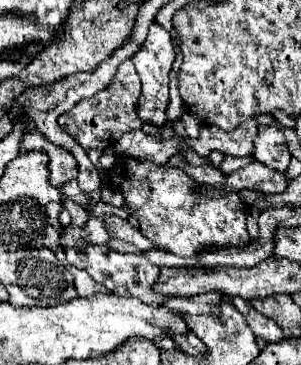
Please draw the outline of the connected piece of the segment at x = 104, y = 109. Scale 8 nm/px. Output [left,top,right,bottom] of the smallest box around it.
[59,59,143,151]

